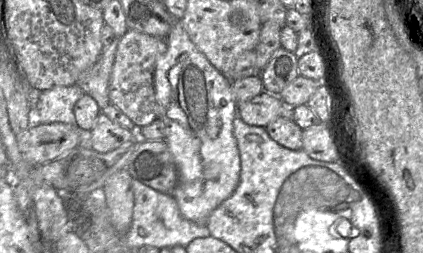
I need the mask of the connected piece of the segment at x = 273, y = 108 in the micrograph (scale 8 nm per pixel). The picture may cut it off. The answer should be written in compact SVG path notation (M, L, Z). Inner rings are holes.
M263 91L249 101L237 105L237 115L248 125L266 127L281 114L283 101Z

